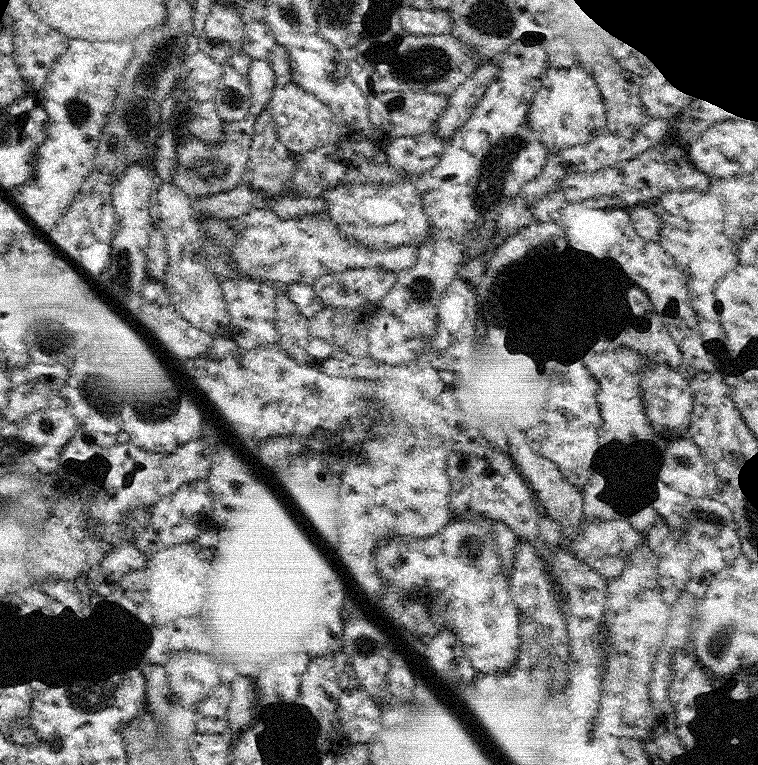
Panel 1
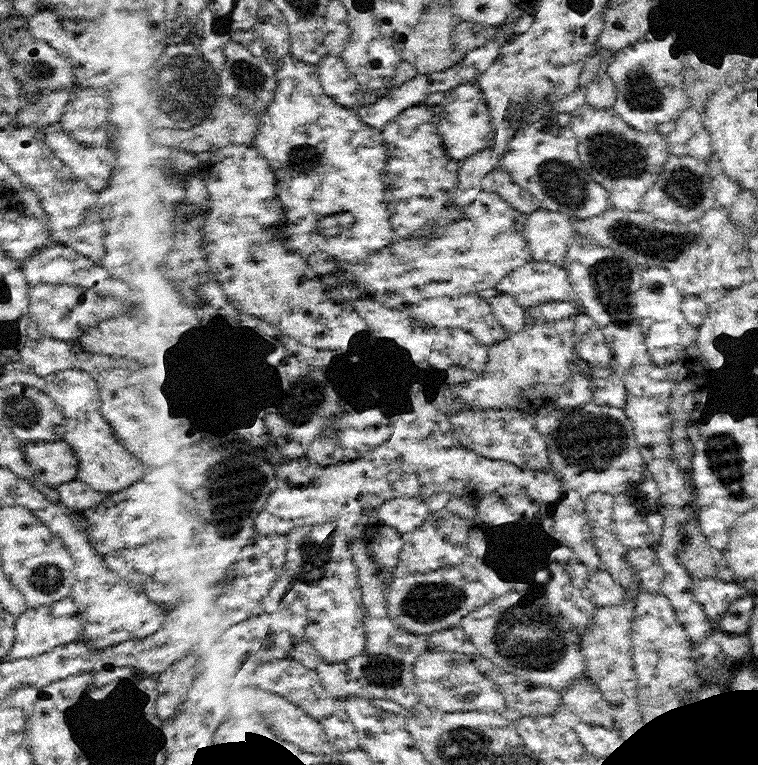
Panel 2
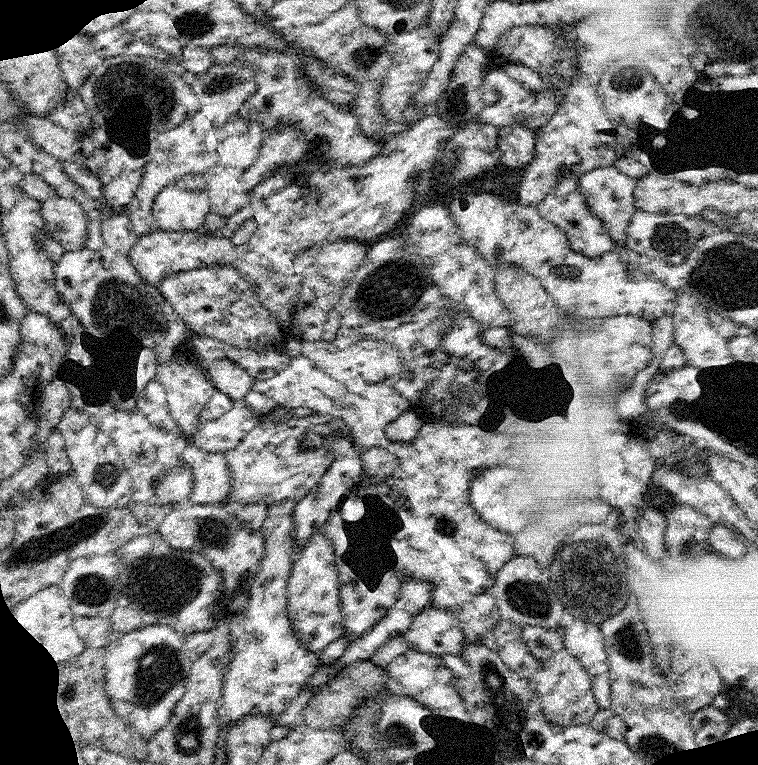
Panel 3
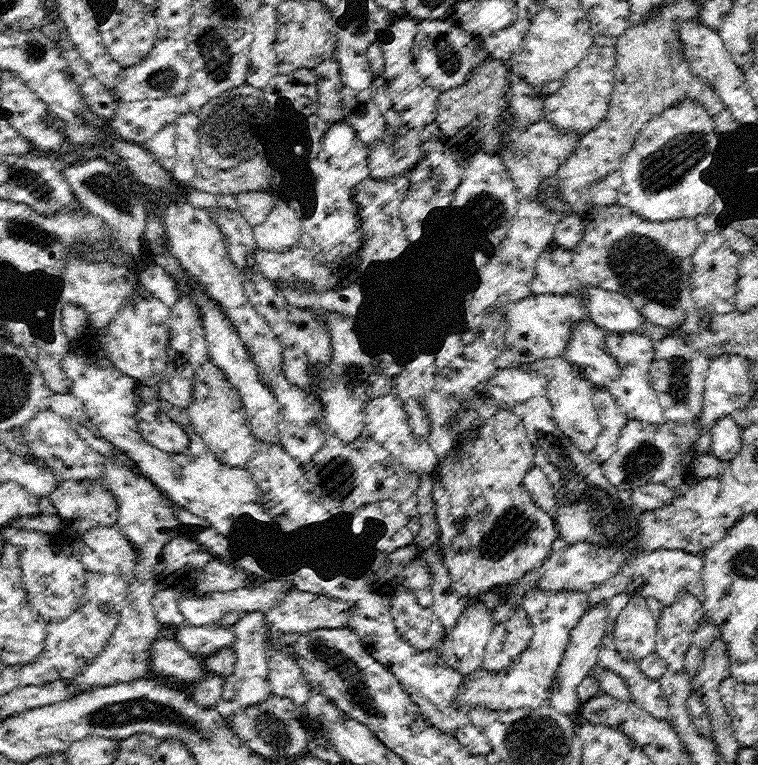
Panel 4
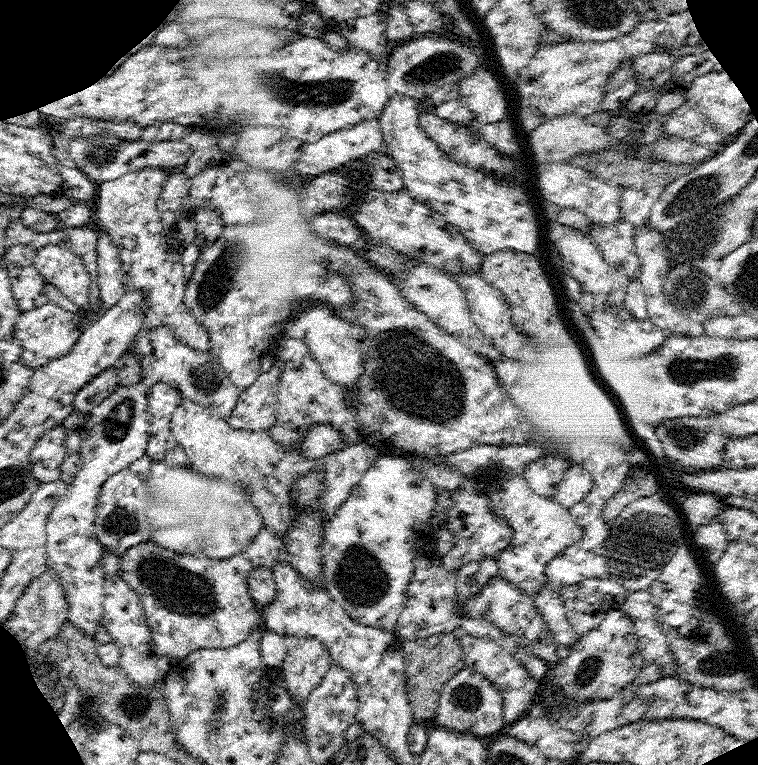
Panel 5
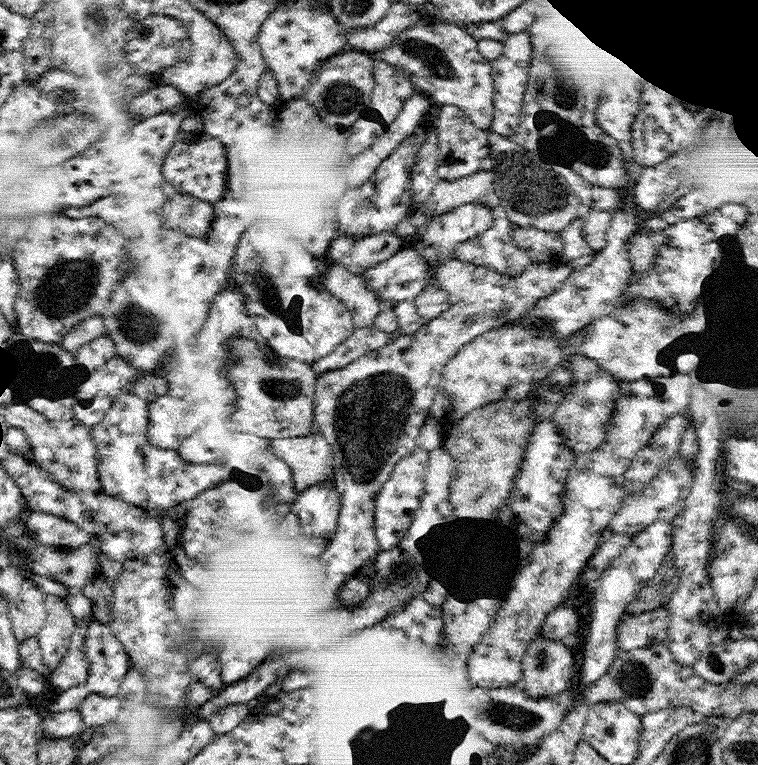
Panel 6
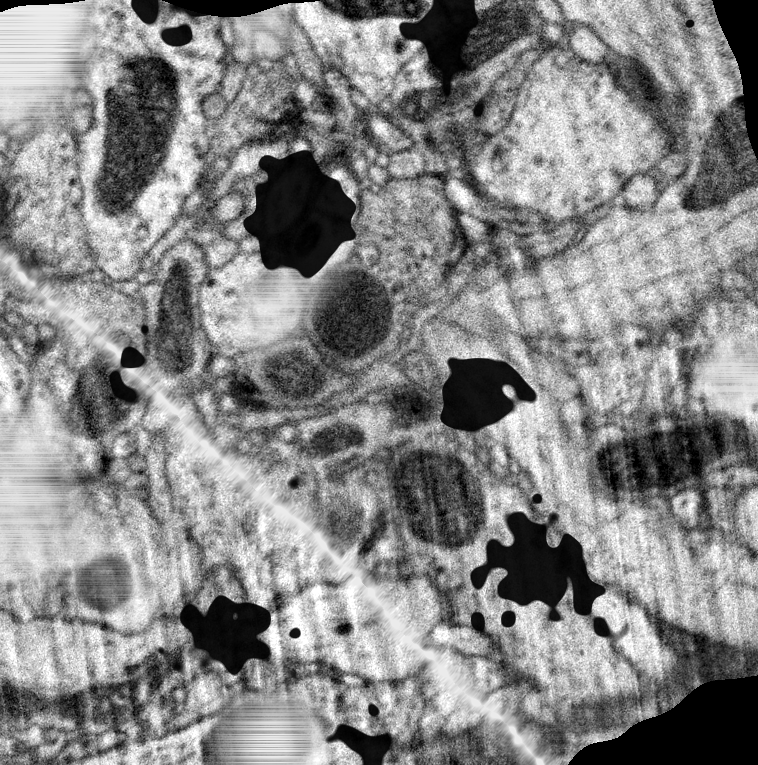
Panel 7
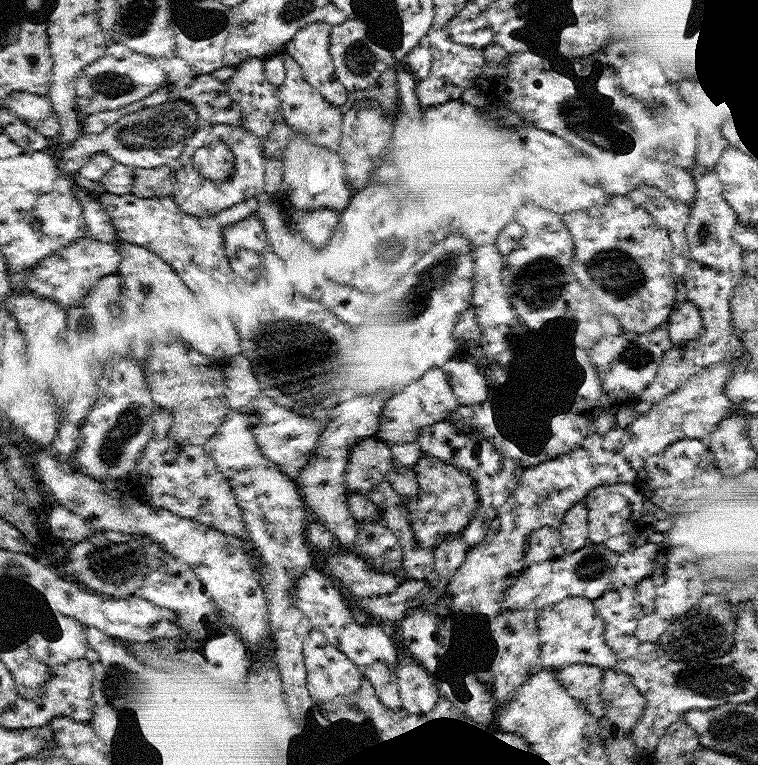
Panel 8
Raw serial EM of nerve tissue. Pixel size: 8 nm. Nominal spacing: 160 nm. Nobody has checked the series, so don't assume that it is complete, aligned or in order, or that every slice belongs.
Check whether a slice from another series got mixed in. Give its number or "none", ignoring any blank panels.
7

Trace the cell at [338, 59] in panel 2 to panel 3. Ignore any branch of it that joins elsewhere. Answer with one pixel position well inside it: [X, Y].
[435, 631]

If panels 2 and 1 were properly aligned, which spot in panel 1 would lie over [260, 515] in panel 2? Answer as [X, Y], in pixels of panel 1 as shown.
[524, 239]

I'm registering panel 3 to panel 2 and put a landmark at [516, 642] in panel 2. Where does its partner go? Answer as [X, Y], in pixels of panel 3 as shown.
[138, 88]

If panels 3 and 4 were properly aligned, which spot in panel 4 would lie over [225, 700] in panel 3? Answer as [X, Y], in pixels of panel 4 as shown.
[598, 130]

